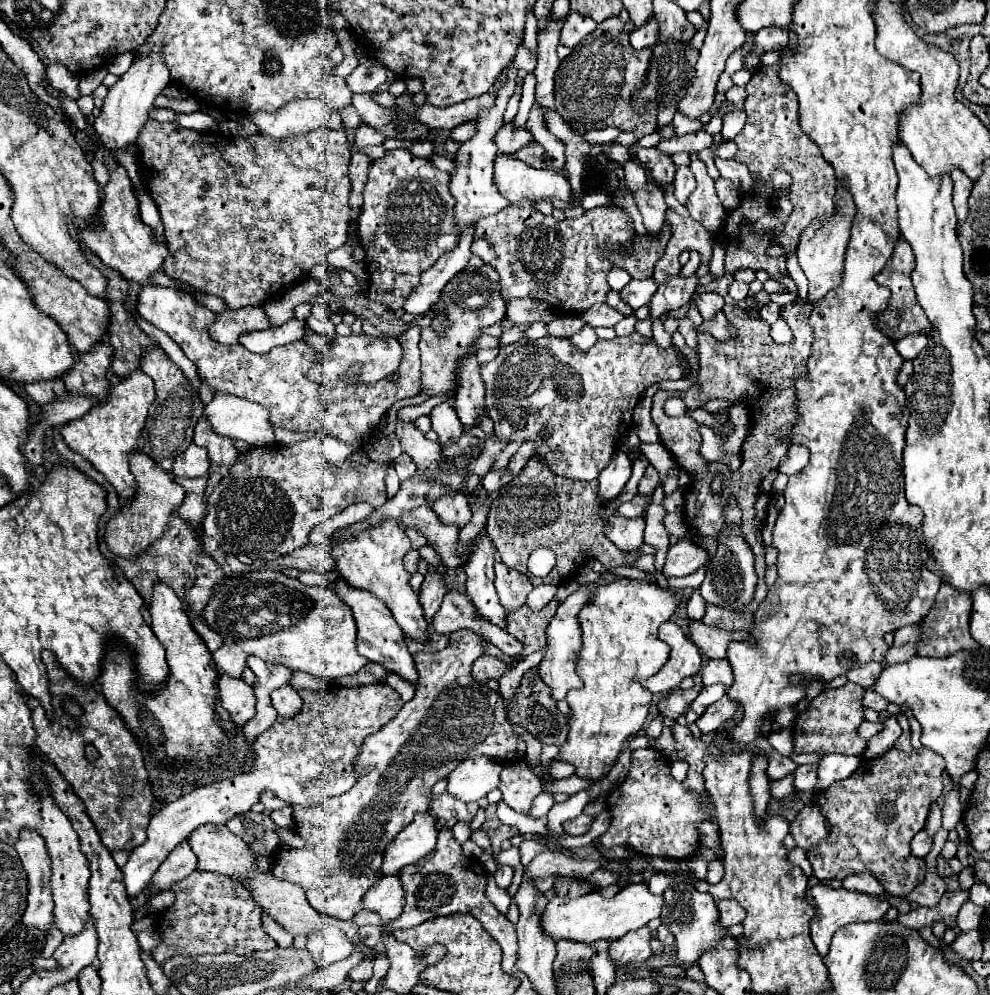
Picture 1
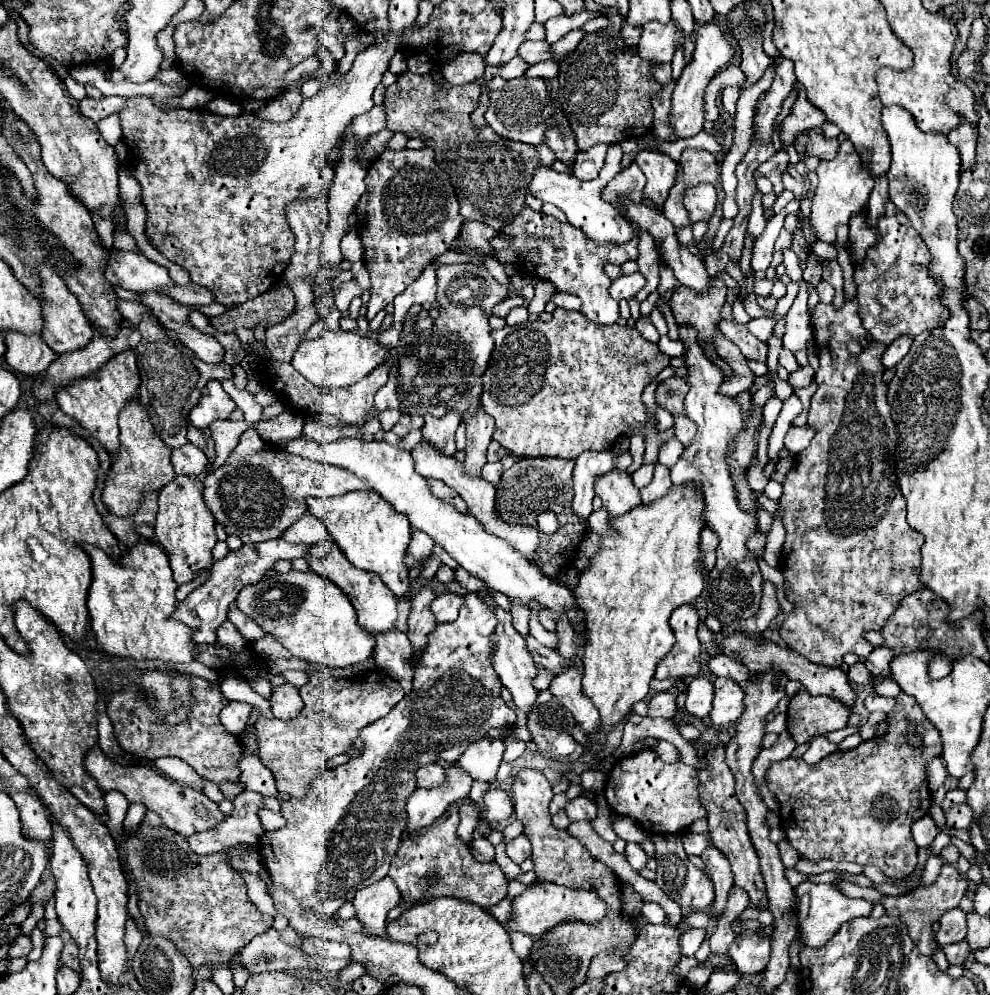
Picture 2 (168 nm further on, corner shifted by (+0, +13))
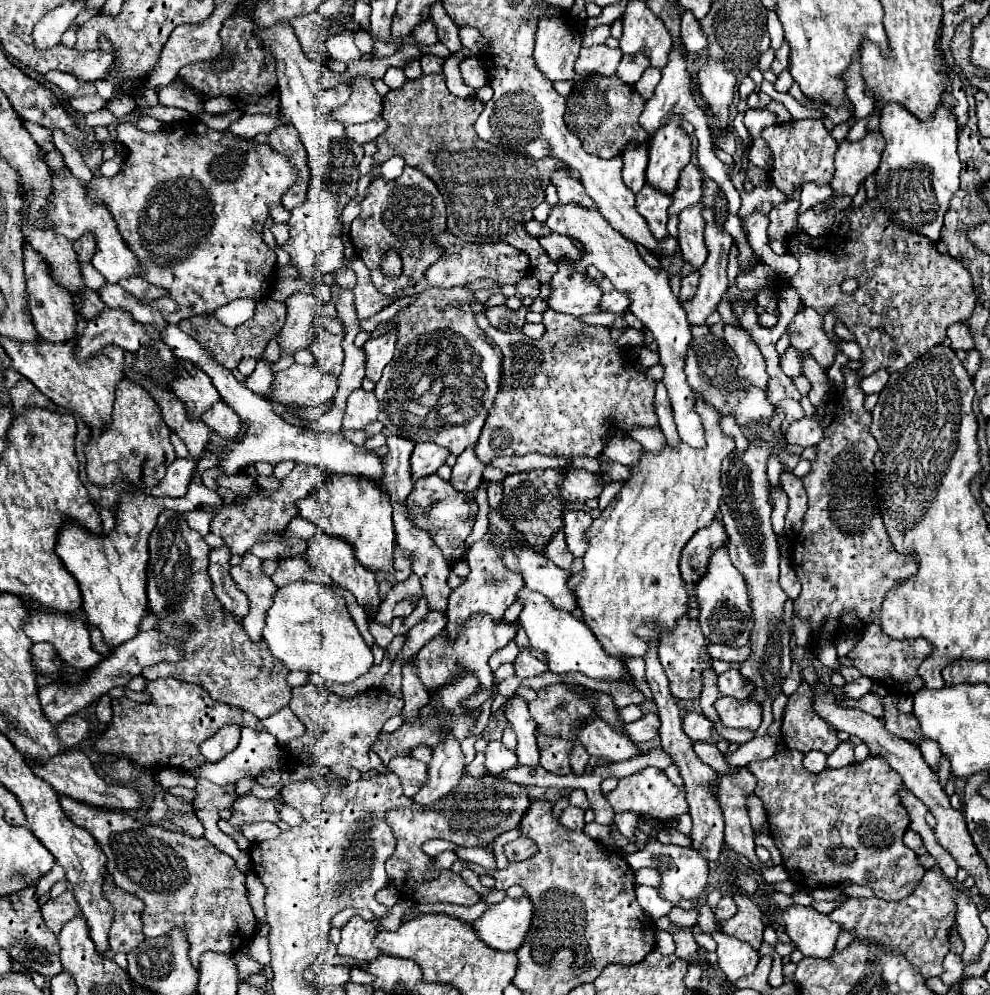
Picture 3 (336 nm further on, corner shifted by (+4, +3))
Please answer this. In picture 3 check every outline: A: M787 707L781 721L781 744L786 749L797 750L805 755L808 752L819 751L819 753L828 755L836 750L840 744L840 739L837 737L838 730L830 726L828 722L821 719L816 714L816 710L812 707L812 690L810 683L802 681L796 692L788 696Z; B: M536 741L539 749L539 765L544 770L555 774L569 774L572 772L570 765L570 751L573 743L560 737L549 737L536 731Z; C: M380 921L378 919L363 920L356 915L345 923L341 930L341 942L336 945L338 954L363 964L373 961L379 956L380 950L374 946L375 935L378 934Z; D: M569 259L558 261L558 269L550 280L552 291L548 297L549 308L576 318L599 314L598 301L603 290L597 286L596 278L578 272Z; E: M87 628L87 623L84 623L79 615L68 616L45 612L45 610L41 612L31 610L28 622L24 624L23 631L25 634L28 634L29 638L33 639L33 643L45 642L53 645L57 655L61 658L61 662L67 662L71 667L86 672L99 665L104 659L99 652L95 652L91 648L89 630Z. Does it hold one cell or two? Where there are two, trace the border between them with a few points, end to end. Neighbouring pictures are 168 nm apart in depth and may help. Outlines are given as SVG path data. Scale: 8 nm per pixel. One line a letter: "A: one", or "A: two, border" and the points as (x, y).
A: one
B: one
C: one
D: one
E: one

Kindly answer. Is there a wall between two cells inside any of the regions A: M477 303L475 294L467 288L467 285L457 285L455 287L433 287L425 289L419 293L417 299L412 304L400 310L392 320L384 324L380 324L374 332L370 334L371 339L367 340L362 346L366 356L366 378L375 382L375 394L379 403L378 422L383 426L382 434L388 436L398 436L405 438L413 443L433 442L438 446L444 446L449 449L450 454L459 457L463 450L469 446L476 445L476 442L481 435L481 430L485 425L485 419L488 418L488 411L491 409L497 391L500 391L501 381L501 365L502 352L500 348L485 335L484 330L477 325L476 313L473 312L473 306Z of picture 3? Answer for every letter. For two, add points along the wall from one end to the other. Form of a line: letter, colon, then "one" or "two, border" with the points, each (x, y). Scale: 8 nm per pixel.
A: two, border (372, 338), (393, 325), (396, 332), (394, 354), (382, 369), (380, 378), (376, 383)

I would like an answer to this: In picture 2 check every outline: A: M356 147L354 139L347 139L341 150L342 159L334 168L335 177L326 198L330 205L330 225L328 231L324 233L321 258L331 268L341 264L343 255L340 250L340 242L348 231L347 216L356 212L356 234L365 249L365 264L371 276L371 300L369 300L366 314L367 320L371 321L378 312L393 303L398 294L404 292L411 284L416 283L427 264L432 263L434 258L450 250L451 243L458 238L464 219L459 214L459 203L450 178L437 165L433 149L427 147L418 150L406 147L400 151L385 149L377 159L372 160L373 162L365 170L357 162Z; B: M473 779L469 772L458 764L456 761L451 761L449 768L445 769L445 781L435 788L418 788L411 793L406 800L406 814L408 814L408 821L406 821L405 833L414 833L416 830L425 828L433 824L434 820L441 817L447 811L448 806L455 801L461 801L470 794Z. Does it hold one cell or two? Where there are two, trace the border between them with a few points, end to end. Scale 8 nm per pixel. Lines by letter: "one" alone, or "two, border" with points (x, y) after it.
A: two, border (366, 170), (364, 177), (365, 188), (356, 203), (356, 211)
B: one

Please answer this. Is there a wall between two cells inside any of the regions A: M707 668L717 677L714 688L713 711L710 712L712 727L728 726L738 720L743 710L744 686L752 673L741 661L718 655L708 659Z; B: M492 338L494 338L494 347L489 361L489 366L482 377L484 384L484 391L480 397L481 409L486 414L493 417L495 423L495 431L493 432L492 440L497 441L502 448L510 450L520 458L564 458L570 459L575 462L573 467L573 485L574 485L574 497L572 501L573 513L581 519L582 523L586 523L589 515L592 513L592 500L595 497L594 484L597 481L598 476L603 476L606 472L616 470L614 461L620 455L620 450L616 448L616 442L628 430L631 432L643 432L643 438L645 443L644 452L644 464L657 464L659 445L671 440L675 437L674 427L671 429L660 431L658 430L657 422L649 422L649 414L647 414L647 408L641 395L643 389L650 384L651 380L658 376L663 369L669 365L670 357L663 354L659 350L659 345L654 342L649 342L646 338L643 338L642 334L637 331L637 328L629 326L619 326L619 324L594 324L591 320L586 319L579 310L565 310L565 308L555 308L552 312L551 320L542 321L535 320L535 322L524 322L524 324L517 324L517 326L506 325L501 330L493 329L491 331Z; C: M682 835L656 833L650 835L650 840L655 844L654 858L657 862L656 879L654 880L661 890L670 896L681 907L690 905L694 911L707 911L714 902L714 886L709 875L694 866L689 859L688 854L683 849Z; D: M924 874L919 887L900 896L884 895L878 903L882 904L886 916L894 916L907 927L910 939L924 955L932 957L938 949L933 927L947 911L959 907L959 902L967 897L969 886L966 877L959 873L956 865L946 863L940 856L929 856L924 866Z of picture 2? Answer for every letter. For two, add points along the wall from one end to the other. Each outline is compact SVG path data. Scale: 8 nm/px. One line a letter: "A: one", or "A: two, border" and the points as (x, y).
A: two, border (717, 677), (730, 678), (743, 686)
B: two, border (614, 446), (603, 451), (583, 451), (573, 460)
C: one
D: two, border (944, 861), (935, 879), (927, 885), (920, 885)

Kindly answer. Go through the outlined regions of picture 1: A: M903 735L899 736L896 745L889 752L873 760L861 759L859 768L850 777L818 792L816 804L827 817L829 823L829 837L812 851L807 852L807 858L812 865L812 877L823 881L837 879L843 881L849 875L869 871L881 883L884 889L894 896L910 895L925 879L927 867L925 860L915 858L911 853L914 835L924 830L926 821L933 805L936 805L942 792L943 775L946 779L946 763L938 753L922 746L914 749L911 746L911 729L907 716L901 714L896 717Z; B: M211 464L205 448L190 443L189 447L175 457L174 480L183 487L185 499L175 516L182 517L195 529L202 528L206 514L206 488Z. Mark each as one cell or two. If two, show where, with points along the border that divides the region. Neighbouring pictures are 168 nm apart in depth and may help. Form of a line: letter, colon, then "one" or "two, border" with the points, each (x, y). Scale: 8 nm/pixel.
A: one
B: two, border (174, 476), (191, 477), (207, 476)

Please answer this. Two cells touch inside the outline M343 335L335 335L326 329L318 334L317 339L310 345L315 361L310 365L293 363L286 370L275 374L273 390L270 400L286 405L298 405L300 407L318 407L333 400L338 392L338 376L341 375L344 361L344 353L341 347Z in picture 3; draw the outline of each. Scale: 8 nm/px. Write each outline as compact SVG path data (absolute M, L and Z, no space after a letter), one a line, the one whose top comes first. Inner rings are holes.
M324 329L310 345L310 350L313 351L315 357L314 363L318 369L333 377L340 376L342 372L344 361L342 340L343 335L331 334Z
M293 363L275 374L270 400L285 407L318 407L333 400L337 392L338 377L325 374L315 363Z

